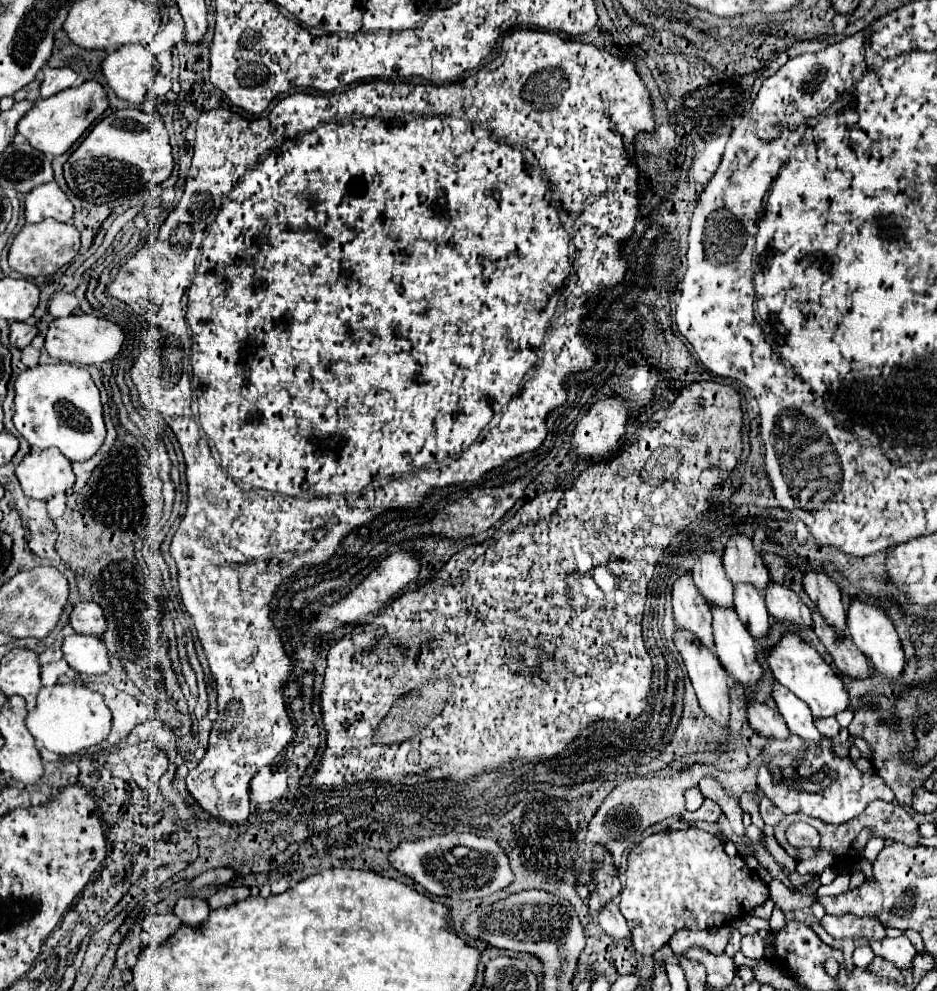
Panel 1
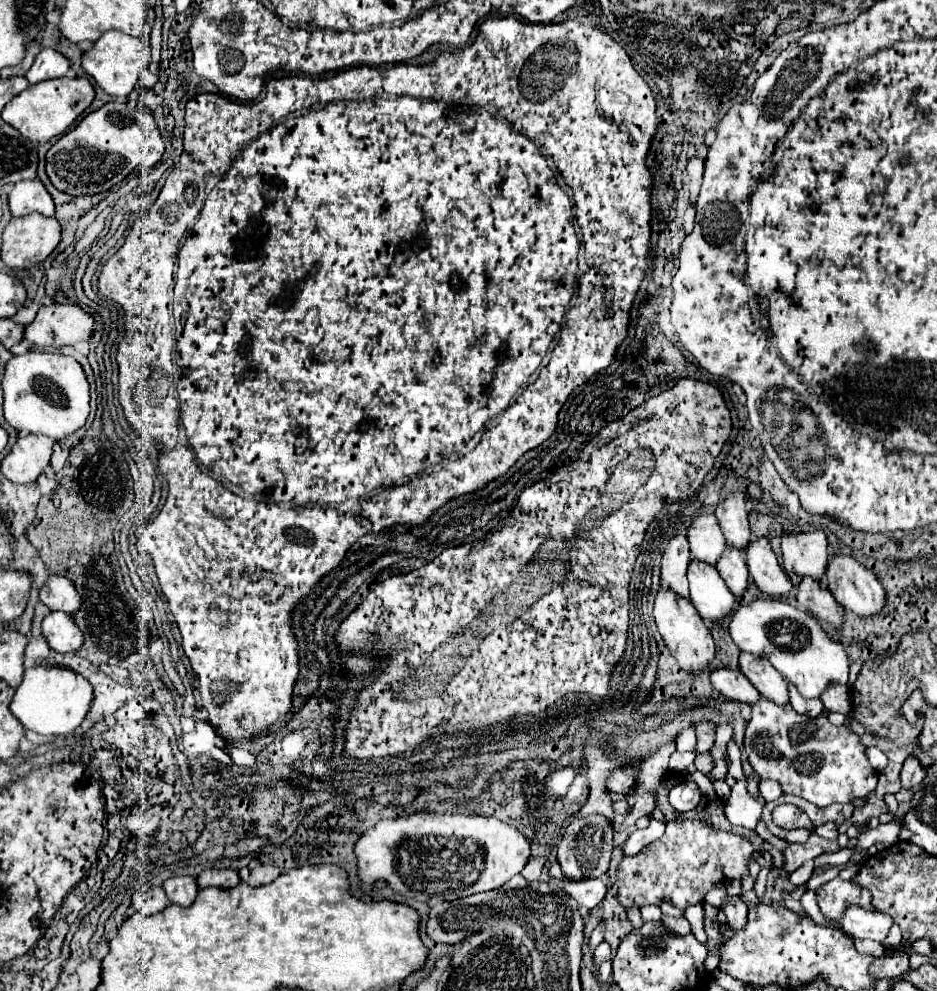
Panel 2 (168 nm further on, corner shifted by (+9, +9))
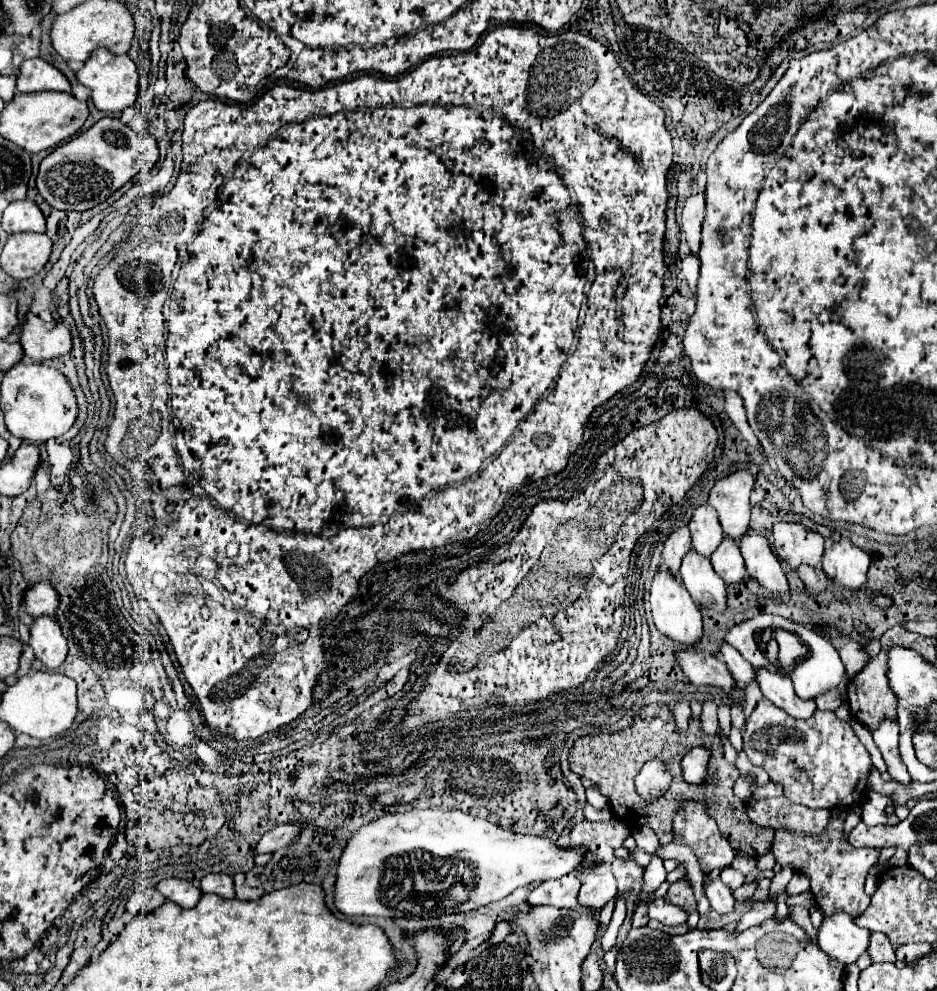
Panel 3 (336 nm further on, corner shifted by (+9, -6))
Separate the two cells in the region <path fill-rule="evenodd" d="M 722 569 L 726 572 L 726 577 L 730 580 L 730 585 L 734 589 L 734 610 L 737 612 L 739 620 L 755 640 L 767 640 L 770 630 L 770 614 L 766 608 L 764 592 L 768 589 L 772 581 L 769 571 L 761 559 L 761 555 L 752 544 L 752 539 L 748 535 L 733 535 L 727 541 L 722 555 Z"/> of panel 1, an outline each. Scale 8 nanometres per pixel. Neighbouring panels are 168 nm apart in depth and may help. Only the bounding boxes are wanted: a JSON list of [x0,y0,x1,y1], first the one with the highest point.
[[722,535,772,595],[734,585,770,640]]

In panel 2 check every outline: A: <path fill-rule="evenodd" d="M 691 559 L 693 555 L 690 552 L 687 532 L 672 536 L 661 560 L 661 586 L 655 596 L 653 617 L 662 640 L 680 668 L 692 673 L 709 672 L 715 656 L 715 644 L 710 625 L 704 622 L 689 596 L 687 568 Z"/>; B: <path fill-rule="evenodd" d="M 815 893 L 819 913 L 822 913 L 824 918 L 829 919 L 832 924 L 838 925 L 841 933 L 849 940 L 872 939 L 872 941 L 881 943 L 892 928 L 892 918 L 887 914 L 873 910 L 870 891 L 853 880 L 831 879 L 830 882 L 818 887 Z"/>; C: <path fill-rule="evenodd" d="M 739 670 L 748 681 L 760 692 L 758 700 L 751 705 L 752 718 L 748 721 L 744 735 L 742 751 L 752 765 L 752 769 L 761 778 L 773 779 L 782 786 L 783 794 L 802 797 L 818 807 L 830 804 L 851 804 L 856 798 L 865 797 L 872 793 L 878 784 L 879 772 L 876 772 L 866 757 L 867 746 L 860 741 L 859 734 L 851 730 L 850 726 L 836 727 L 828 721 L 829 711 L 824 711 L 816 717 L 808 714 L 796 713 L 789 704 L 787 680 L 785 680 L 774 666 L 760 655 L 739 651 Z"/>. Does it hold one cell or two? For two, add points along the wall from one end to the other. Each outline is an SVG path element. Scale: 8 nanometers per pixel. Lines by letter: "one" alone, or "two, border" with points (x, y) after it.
A: two, border (661, 586), (667, 585), (682, 596), (688, 596)
B: two, border (872, 910), (856, 904), (849, 904), (841, 911), (836, 923)
C: two, border (760, 696), (765, 696), (778, 704), (788, 704)

